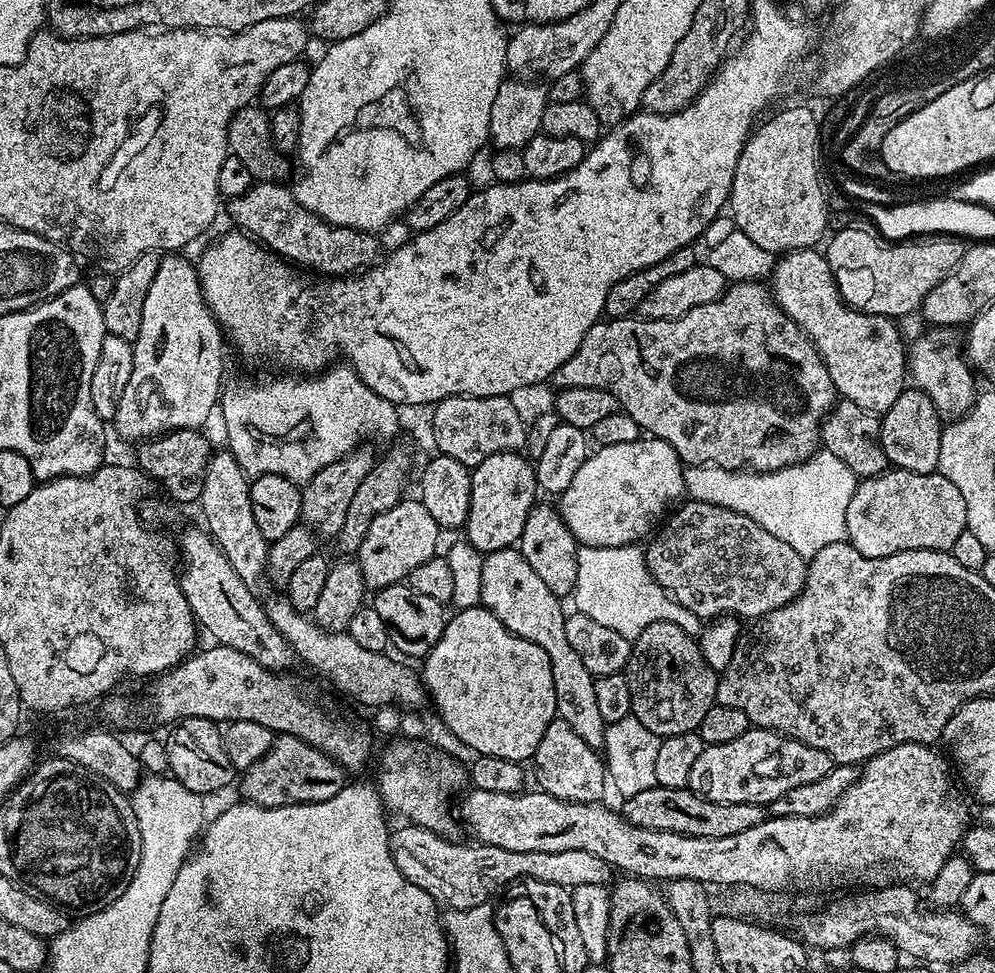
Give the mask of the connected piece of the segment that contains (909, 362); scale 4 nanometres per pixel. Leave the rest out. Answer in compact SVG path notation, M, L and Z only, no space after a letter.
M928 330L925 336L911 341L906 352L906 372L911 383L924 391L936 407L939 415L944 418L964 416L972 409L977 398L977 373L968 363L965 353L952 341L953 333L948 330Z

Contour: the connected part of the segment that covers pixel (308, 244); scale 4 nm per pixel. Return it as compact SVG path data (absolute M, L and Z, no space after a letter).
M280 182L253 183L252 188L246 190L246 194L231 197L227 201L226 212L227 208L229 218L236 223L233 225L239 231L278 256L297 265L309 264L328 278L359 274L381 259L380 244L373 233L327 224L321 216L302 207L294 198L291 187L283 188Z

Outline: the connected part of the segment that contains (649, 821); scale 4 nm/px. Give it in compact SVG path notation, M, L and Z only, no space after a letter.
M657 786L627 797L623 804L622 815L634 826L642 826L646 830L662 830L670 834L686 834L690 838L730 838L730 834L742 834L742 830L750 830L750 826L758 826L766 819L765 805L714 802L710 798L694 794L688 787Z

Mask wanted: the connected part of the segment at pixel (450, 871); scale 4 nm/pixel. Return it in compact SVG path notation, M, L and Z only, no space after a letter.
M405 823L400 827L404 828L397 832L395 829L388 838L394 864L398 870L402 870L406 879L418 886L418 890L426 890L426 894L430 894L430 898L445 909L466 910L470 906L487 904L493 899L492 895L495 897L518 880L550 882L550 886L574 890L578 886L591 884L607 885L614 876L611 864L598 858L598 854L590 854L586 850L515 852L479 842L454 844L456 842L453 839L438 836L416 824Z

